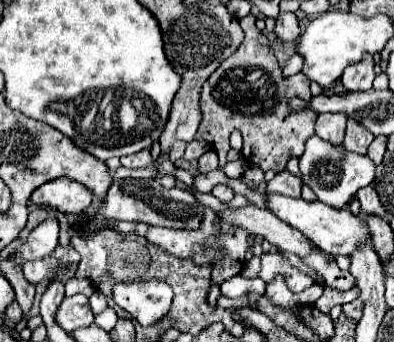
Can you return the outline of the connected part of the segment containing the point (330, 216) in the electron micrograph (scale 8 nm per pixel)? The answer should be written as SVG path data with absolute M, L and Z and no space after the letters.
M265 193L265 199L267 199L267 209L275 217L285 221L293 229L301 231L311 243L315 243L321 251L325 251L329 255L351 255L369 237L367 223L363 223L349 209L337 211L337 209L333 209L333 207L321 203L321 201L309 203L305 199L293 199L293 197L277 195L277 193Z

